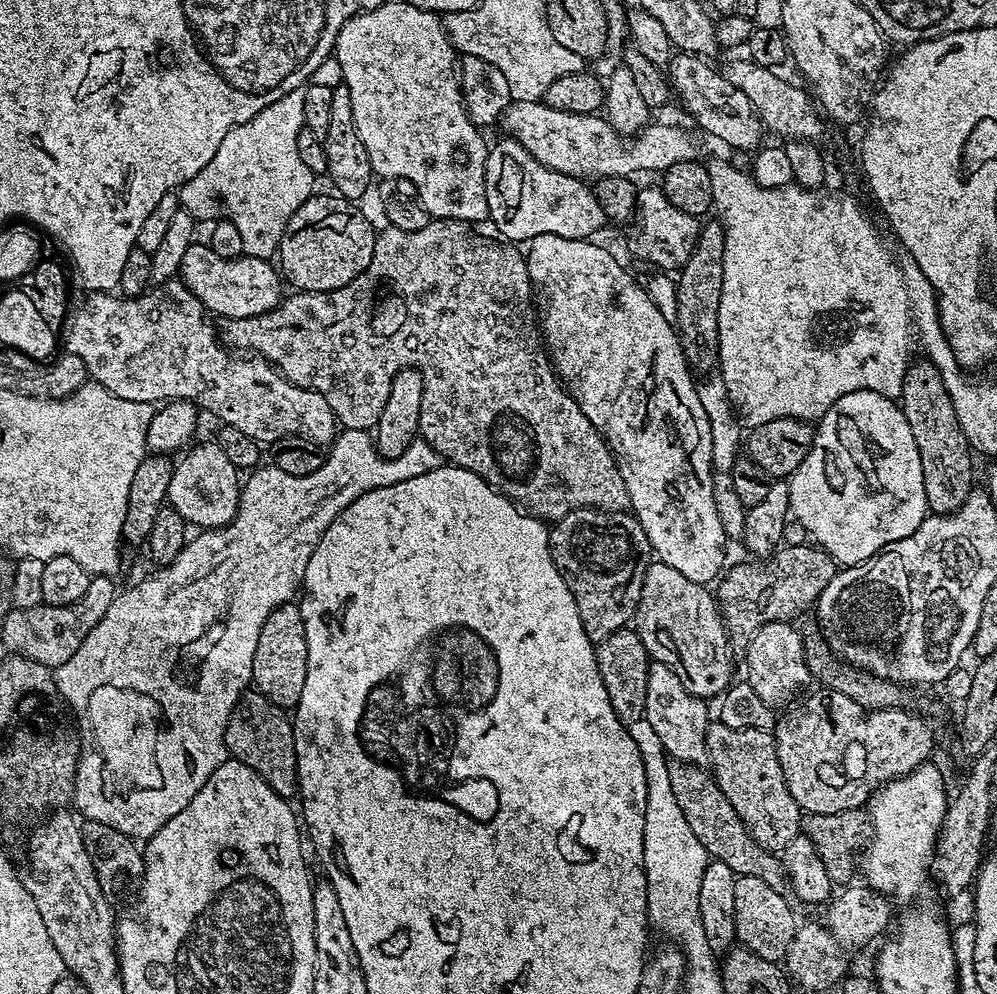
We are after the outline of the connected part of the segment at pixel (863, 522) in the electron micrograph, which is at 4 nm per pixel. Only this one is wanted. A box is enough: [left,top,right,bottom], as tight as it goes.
[787,390,929,566]

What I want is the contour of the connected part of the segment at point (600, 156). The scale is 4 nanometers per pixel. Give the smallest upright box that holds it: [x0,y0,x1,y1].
[502,100,697,178]

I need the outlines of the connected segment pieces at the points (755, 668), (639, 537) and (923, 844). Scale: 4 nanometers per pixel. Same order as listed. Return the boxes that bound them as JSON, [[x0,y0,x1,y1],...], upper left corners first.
[[744,621,812,709],[548,508,654,642],[862,764,950,901]]

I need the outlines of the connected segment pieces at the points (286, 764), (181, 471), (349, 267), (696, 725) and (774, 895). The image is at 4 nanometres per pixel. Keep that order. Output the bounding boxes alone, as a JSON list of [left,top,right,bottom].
[[224,690,299,800],[167,442,241,530],[278,194,377,292],[644,663,710,766],[734,877,798,961]]

